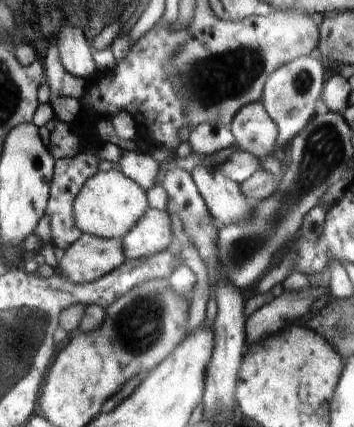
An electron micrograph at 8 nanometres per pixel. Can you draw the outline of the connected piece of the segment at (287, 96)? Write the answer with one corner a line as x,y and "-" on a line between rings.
315,55
299,57
291,63
285,63
275,73
269,75
269,79
263,85
263,97
259,101
265,113
271,117
271,121
275,121
279,131
275,151
283,149
287,143
291,143
291,139
295,139
295,135
299,135
299,131
307,127
307,121
311,121
309,117
315,105
313,101
319,99
319,95
323,95
321,87
325,87
323,69
321,69
321,61
315,61

